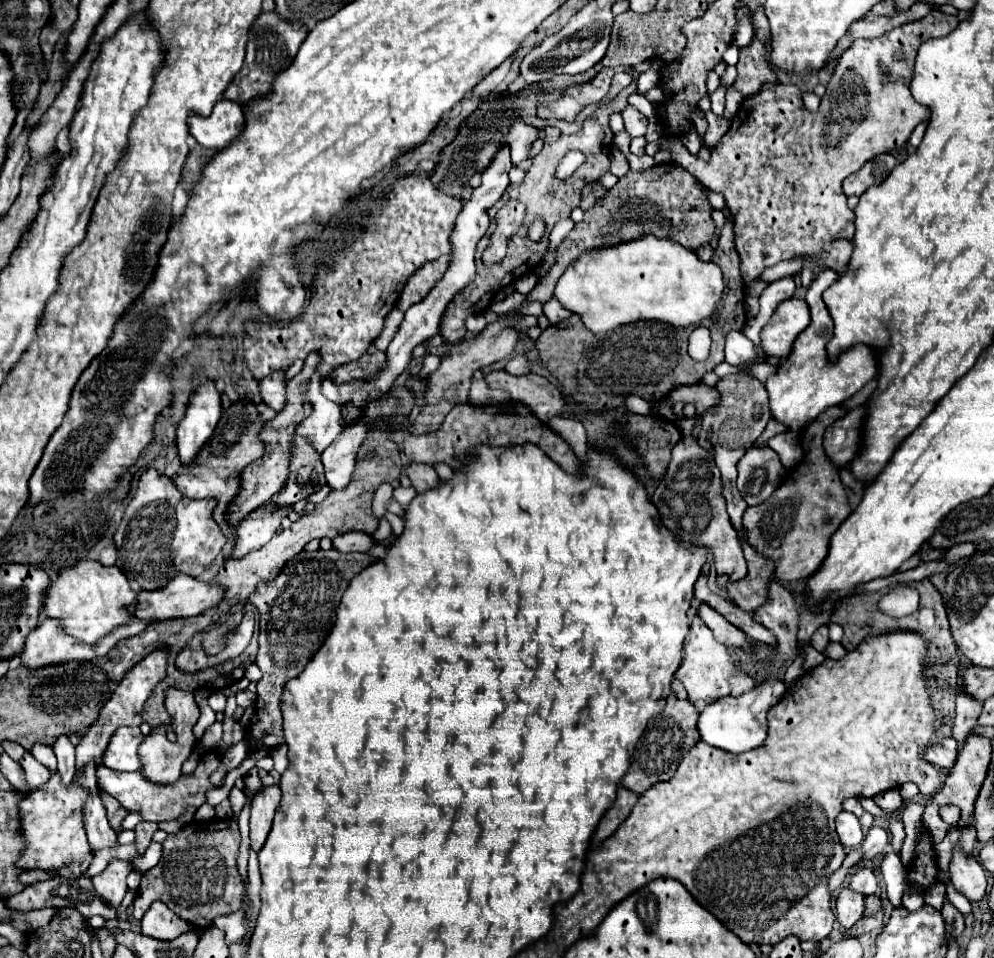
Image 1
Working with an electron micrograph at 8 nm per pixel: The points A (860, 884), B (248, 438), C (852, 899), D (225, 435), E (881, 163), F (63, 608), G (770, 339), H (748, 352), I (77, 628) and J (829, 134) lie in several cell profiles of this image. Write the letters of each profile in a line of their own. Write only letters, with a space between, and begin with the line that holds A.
A
B D
C
E
F I
G
H
J

